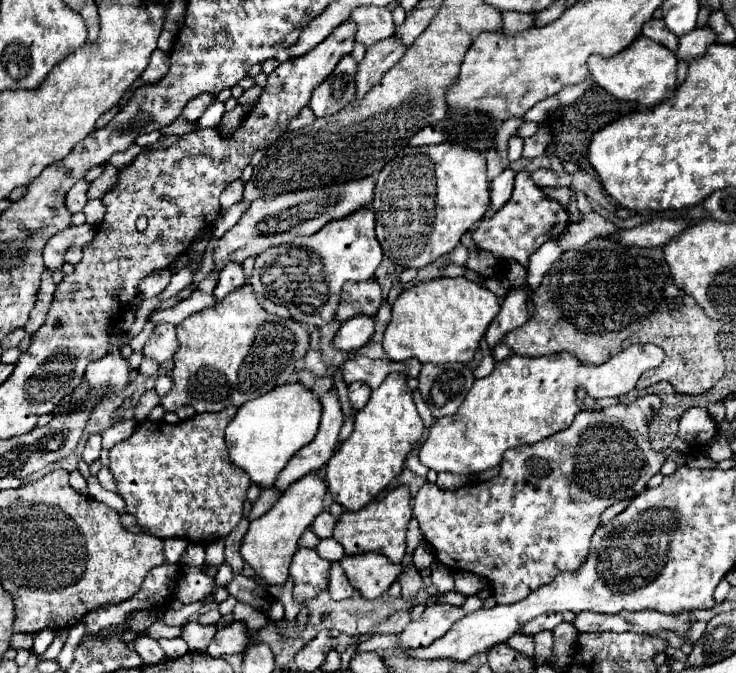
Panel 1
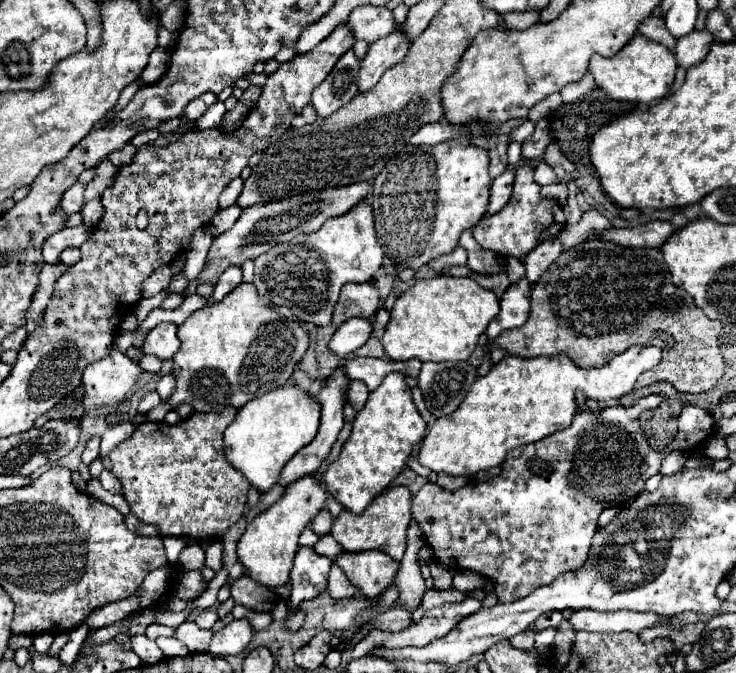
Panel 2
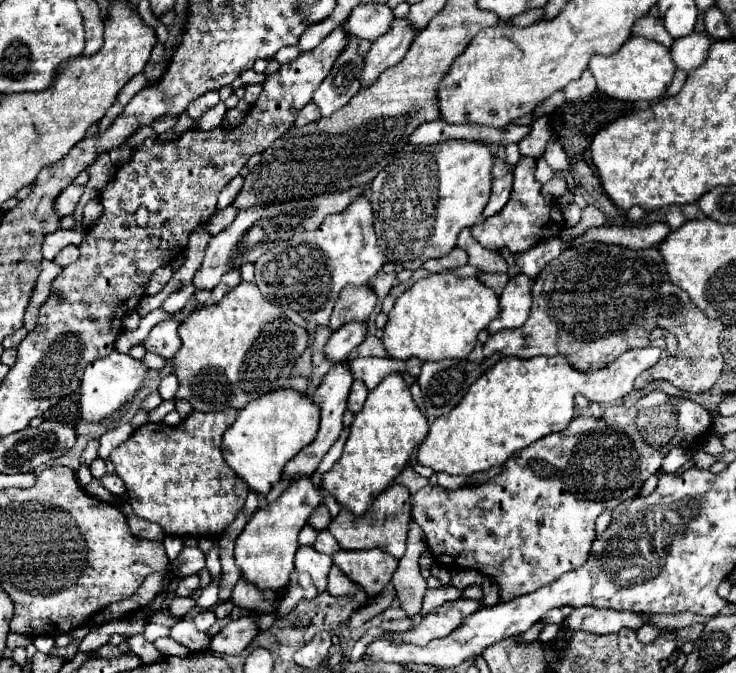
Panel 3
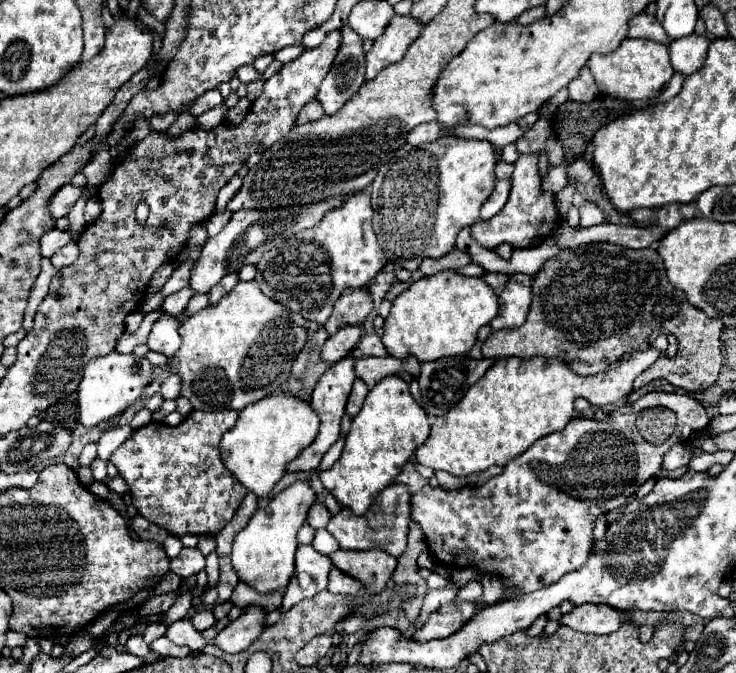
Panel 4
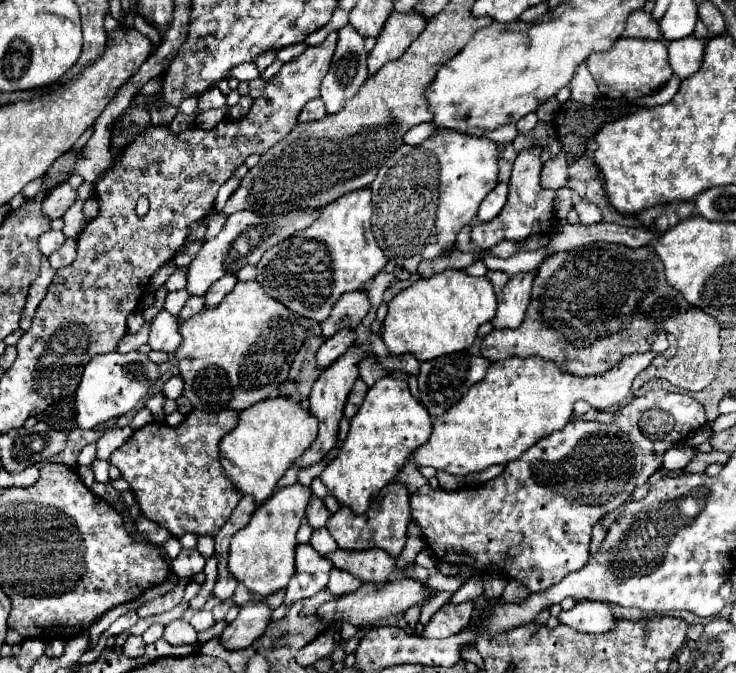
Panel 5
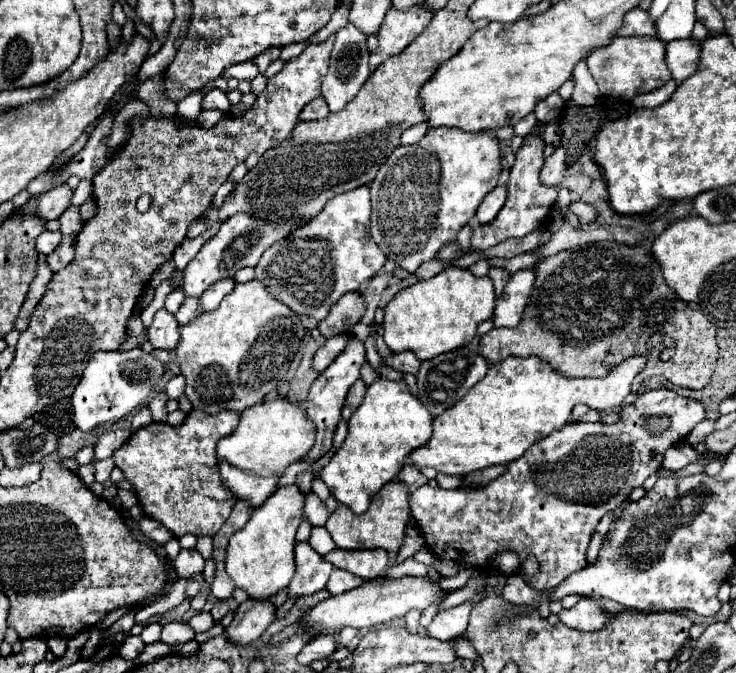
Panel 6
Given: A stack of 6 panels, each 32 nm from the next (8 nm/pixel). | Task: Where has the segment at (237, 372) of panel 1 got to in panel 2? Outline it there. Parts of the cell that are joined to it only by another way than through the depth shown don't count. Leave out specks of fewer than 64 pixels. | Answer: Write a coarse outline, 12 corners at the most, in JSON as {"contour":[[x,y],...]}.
{"contour":[[234,288],[178,326],[168,398],[222,412],[284,386],[308,332]]}

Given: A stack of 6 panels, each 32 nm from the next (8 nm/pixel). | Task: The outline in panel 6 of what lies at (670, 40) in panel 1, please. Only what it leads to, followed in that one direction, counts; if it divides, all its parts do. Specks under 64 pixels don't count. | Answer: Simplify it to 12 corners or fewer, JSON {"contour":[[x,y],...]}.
{"contour":[[640,8],[624,14],[616,36],[656,36]]}

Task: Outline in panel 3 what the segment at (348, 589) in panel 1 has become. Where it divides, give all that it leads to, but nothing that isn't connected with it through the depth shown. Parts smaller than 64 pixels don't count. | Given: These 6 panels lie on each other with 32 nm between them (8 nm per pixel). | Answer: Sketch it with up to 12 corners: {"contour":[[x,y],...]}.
{"contour":[[336,566],[328,574],[332,596],[354,596],[358,584],[344,576]]}

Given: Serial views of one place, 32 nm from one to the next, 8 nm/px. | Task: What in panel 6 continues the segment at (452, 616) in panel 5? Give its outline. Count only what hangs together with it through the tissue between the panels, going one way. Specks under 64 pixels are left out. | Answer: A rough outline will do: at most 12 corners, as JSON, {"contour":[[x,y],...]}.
{"contour":[[472,602],[440,612],[428,636],[456,638],[466,632]]}

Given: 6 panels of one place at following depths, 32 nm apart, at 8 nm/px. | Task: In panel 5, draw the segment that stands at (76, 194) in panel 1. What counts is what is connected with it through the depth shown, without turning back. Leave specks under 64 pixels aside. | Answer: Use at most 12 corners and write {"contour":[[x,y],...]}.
{"contour":[[68,182],[52,188],[42,200],[50,220],[60,218],[76,198]]}

